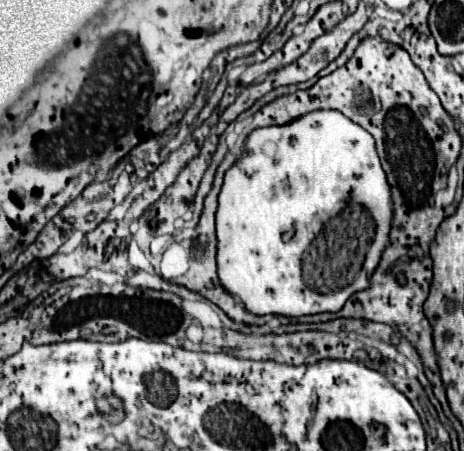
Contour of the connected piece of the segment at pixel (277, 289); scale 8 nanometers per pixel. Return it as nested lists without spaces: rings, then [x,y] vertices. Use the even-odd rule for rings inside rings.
[[[320,109],[284,127],[258,127],[248,135],[246,147],[250,153],[244,153],[226,171],[218,195],[216,265],[220,285],[238,297],[252,315],[302,317],[340,311],[356,291],[370,287],[370,277],[390,243],[392,195],[372,135],[340,111]],[[304,205],[312,213],[306,219],[300,213]]]

